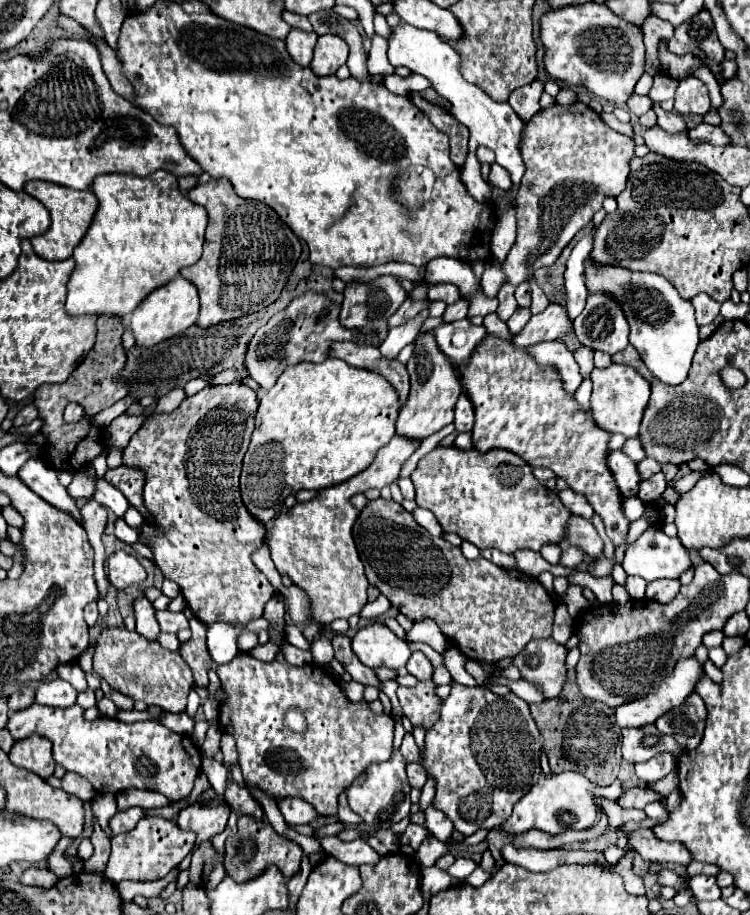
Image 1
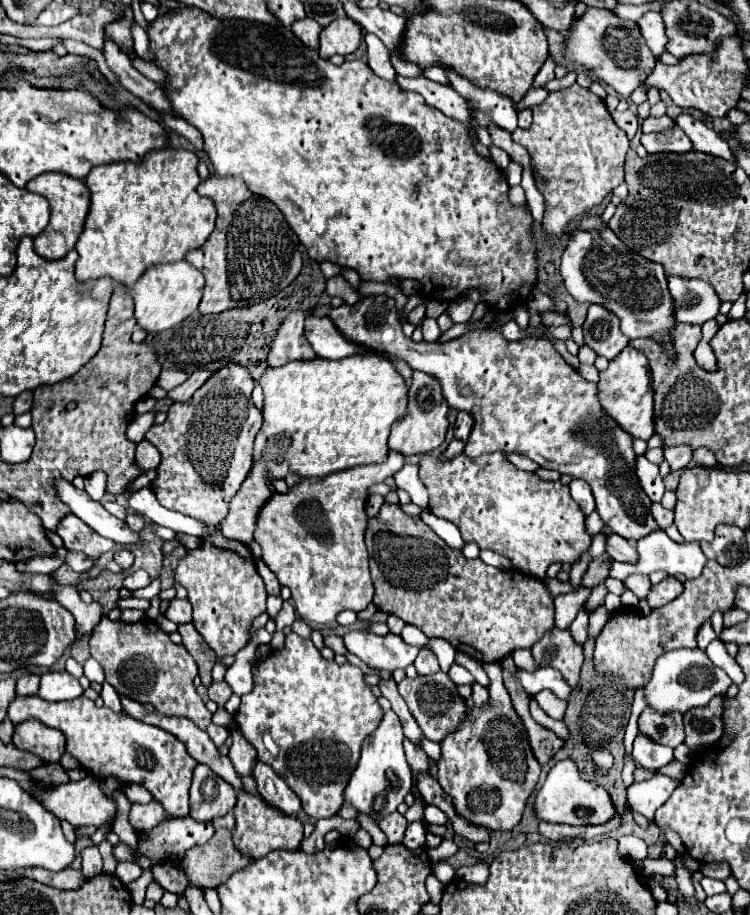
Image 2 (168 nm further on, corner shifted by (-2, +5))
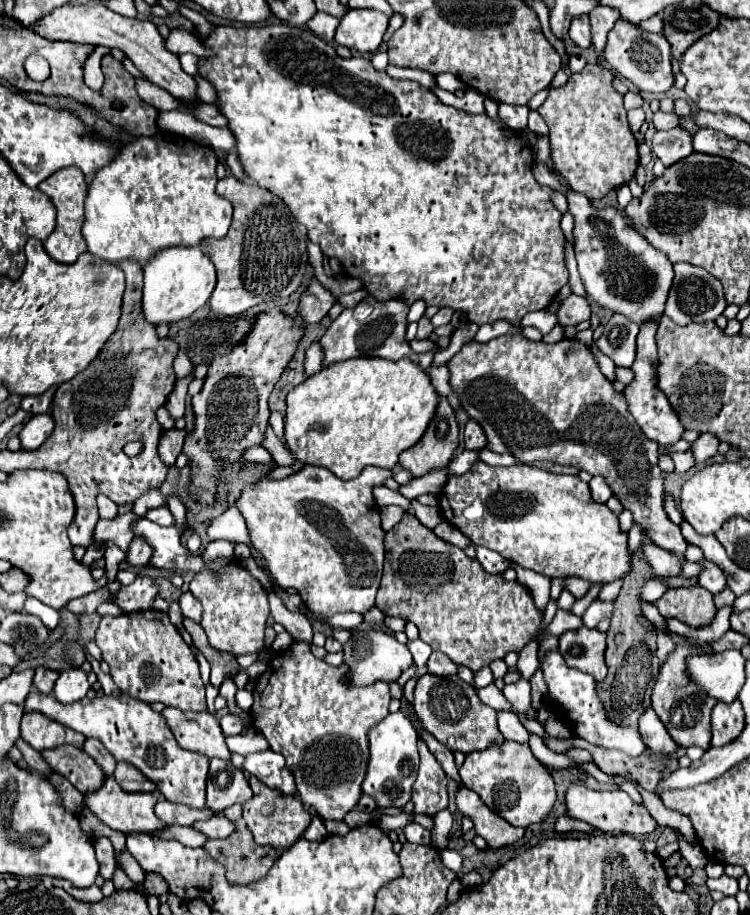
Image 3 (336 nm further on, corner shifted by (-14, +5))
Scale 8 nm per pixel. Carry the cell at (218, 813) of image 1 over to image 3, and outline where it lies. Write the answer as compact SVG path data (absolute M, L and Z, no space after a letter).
M211 759L207 777L207 807L215 813L231 807L233 803L245 803L251 799L247 777L231 761Z

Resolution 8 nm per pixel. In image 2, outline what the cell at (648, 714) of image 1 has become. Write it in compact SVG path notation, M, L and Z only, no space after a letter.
M677 649L663 653L653 669L653 677L645 687L645 703L647 707L659 713L671 711L689 711L693 707L703 707L711 697L725 695L731 679L727 673L711 663L711 659L701 649Z

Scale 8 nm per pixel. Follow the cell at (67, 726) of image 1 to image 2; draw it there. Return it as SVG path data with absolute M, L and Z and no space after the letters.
M39 695L15 697L9 705L9 719L15 725L25 719L39 719L41 723L59 729L67 739L65 751L73 755L87 773L97 779L115 777L121 783L139 783L153 793L155 801L163 805L169 817L189 815L189 787L197 761L175 735L137 721L127 713L113 713L107 707L99 709L85 695L62 702L45 701Z

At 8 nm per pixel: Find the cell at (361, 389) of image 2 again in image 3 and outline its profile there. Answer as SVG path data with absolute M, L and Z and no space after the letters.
M373 357L339 361L323 367L317 375L305 379L287 395L285 439L291 453L301 463L325 467L339 479L353 479L367 465L391 469L397 463L399 453L413 447L423 437L431 417L437 411L437 403L439 395L431 385L429 373L415 365L409 357L399 361Z

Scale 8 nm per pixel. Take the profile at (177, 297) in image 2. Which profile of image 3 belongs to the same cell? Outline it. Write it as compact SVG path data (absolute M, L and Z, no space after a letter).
M167 247L157 251L147 265L143 265L145 285L143 285L143 313L153 325L173 323L189 317L193 311L203 307L215 289L215 265L195 247Z

